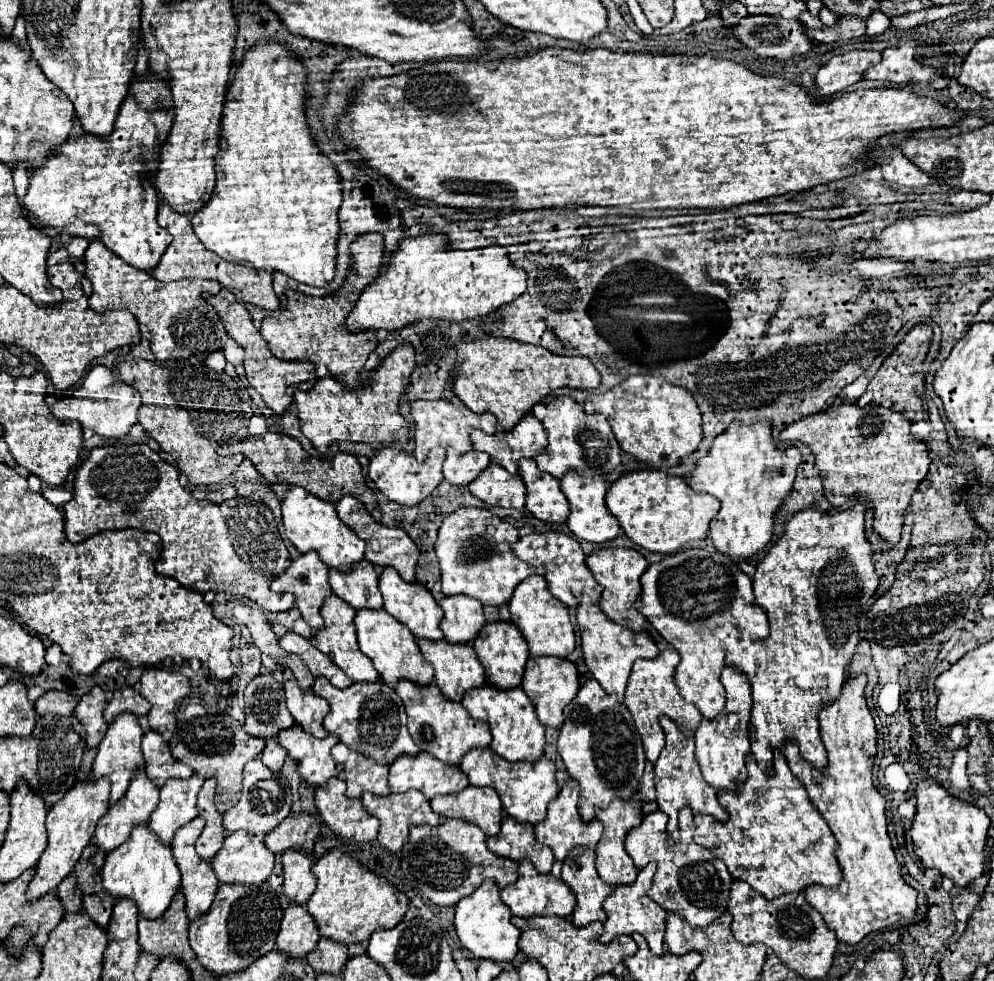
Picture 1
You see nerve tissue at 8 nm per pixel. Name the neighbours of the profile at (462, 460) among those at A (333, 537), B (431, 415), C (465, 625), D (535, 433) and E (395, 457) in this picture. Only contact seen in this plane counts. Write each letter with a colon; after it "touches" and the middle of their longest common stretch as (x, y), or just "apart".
A: apart
B: touches (460, 451)
C: apart
D: touches (485, 453)
E: touches (442, 465)

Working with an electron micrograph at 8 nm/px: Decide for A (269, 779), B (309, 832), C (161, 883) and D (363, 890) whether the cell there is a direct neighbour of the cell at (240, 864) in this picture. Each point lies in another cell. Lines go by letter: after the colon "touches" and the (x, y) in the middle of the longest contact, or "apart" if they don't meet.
A: touches (247, 831)
B: touches (267, 846)
C: apart
D: apart

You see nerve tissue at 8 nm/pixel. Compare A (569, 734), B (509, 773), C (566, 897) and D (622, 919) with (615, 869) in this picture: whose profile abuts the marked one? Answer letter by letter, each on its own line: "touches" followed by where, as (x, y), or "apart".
A: touches (611, 801)
B: apart
C: apart
D: touches (631, 882)

